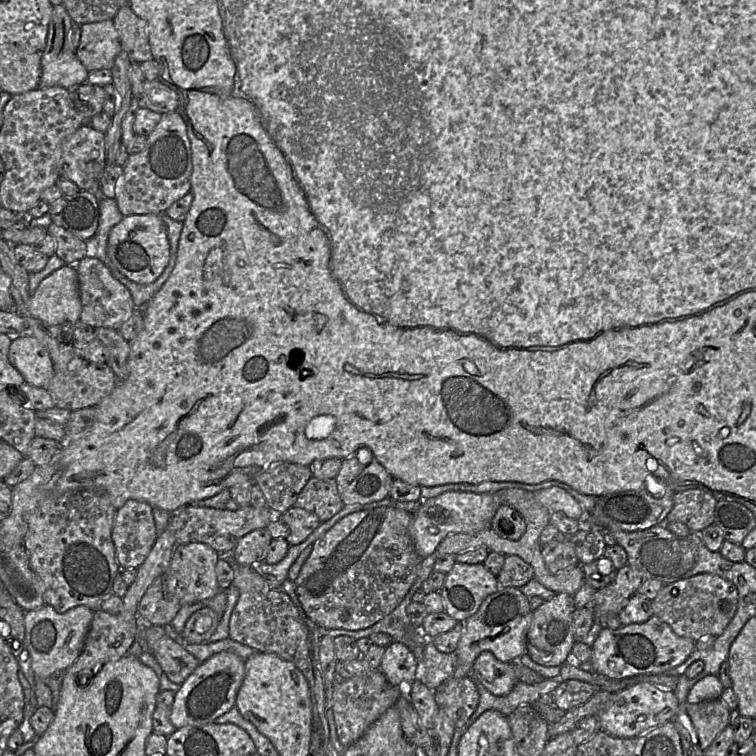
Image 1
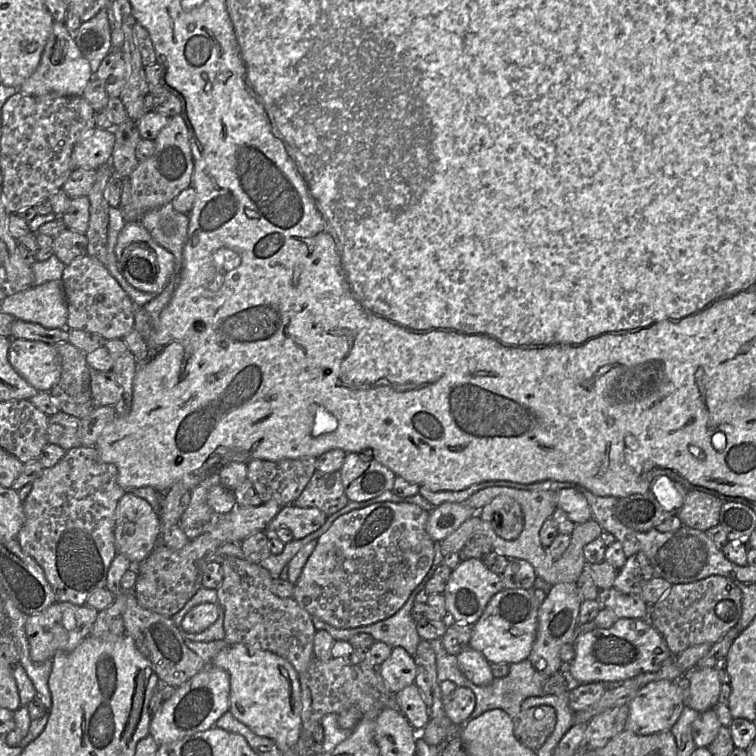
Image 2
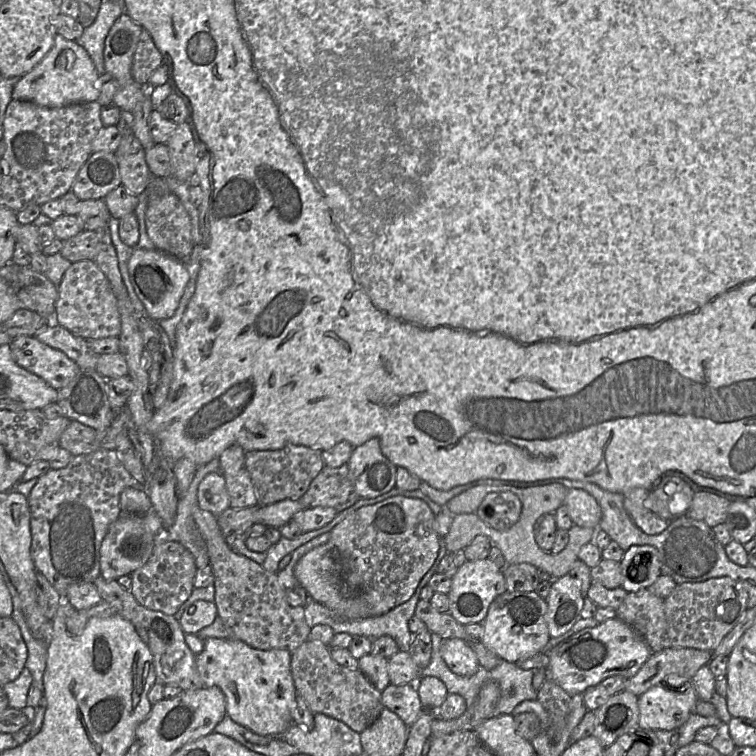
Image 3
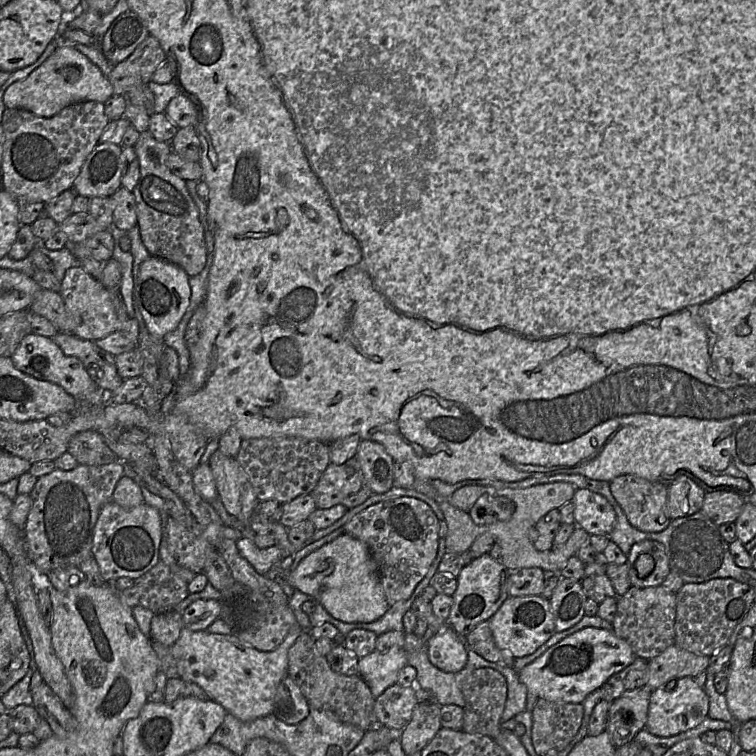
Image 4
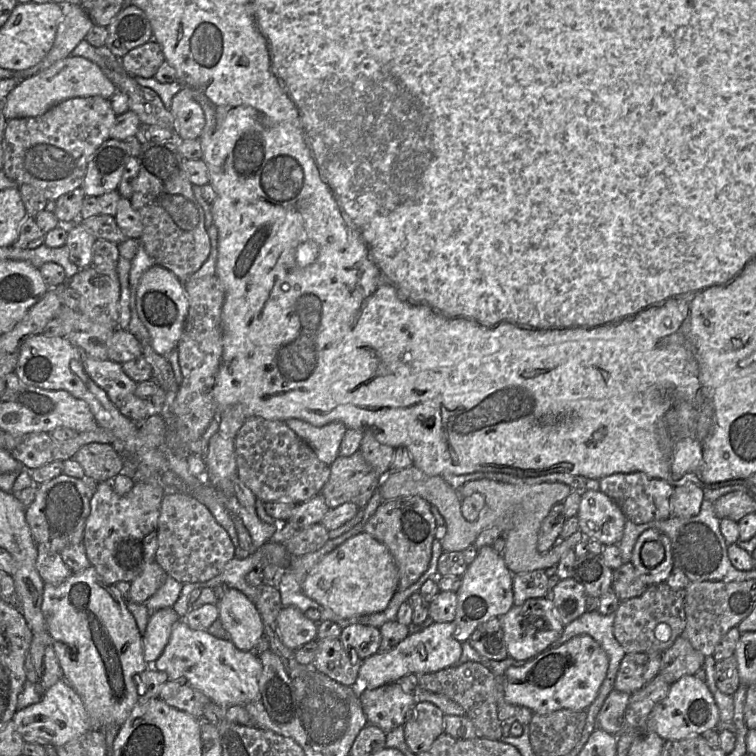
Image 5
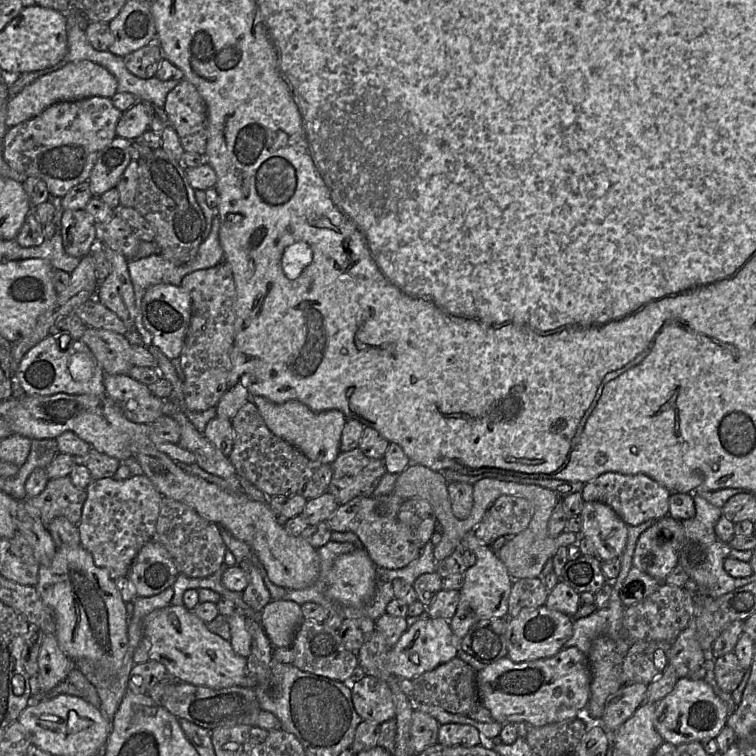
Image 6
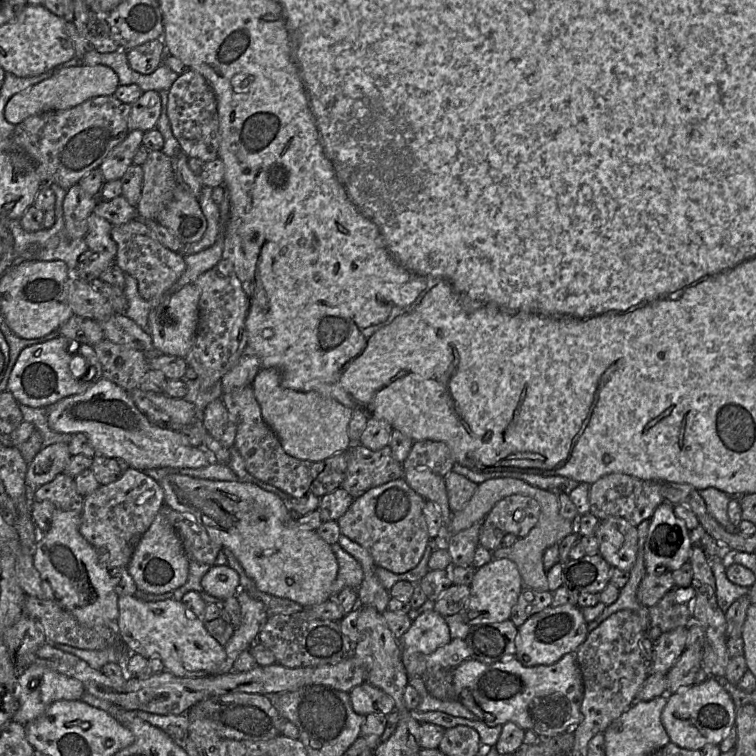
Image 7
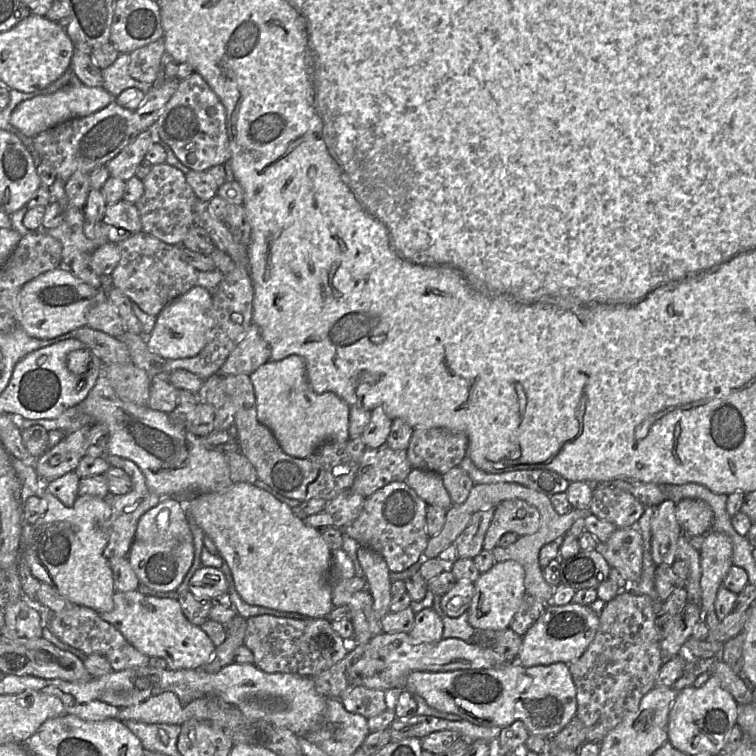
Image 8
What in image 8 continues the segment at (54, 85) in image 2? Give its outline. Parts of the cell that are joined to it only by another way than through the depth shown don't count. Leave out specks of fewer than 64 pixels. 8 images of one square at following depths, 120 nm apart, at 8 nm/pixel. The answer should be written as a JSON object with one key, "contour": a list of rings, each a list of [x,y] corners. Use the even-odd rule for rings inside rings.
{"contour":[[[73,82],[48,95],[38,95],[18,104],[10,116],[12,126],[29,137],[35,137],[60,123],[89,116],[109,105],[115,97],[104,87],[89,87]]]}

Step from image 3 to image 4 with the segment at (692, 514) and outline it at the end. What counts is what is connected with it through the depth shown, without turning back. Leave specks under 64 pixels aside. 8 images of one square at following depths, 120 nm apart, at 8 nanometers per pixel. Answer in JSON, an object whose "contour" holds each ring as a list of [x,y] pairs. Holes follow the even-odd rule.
{"contour":[[[707,490],[700,511],[719,527],[725,523],[734,523],[745,503],[746,498],[736,490]]]}

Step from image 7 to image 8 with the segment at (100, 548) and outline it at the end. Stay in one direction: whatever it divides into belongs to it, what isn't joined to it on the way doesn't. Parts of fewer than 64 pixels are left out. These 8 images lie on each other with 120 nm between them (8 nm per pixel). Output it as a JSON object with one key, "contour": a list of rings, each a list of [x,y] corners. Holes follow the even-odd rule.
{"contour":[[[124,459],[122,469],[131,478],[132,490],[124,495],[114,495],[109,492],[108,496],[103,498],[109,503],[112,512],[110,518],[102,523],[102,529],[109,536],[109,541],[104,551],[104,556],[108,560],[115,557],[128,557],[139,519],[161,501],[161,497],[149,489],[142,471],[134,462]]]}

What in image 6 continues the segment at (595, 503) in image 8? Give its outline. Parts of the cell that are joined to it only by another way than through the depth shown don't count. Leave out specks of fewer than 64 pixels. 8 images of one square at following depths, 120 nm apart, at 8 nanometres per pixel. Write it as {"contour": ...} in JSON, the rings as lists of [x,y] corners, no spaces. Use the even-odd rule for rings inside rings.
{"contour":[[[606,472],[585,483],[581,494],[585,502],[599,501],[610,506],[628,526],[636,526],[647,520],[658,520],[669,515],[671,492],[645,474]]]}

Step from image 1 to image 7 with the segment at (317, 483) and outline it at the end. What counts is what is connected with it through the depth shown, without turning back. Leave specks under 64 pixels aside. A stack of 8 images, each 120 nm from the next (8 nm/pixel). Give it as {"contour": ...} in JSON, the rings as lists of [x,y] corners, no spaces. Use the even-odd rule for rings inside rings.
{"contour":[[[353,443],[348,449],[347,469],[340,488],[356,499],[372,488],[403,478],[404,472],[403,463],[393,456],[389,445],[372,451]]]}

